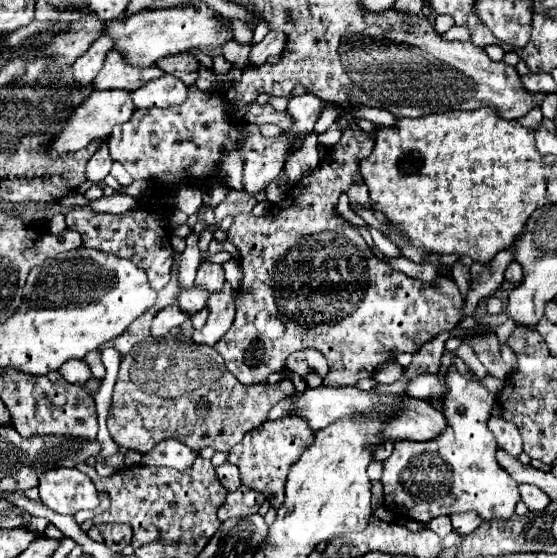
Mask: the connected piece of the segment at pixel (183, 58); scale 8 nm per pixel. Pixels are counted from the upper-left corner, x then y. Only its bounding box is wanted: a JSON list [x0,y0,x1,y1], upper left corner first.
[156,52,198,84]

